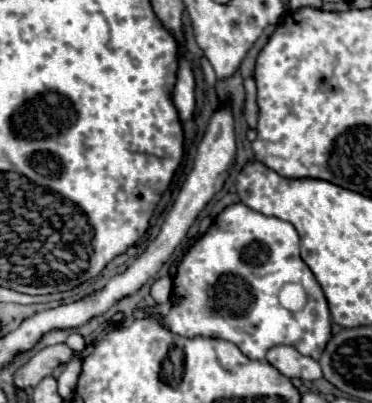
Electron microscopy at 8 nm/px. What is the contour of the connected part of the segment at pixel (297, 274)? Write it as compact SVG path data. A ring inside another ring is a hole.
M241 202L227 206L215 218L211 228L203 236L199 236L197 242L187 250L187 254L183 256L177 268L173 288L175 292L179 292L181 302L175 304L169 312L171 332L185 338L209 336L209 338L221 338L221 340L233 342L251 360L263 360L267 350L279 344L295 346L303 356L311 356L319 360L319 356L323 354L323 348L327 346L331 338L329 306L319 282L315 280L313 272L299 256L297 230L289 222L255 212ZM287 282L297 282L305 288L307 292L305 310L291 312L279 304L279 290Z

